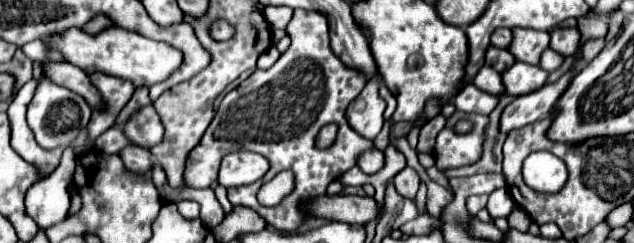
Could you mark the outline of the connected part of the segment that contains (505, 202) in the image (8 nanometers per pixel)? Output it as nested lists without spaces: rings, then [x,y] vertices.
[[[494,190],[488,198],[488,206],[486,206],[490,218],[508,218],[508,214],[512,214],[514,210],[514,202],[512,196],[508,194],[508,190]]]

